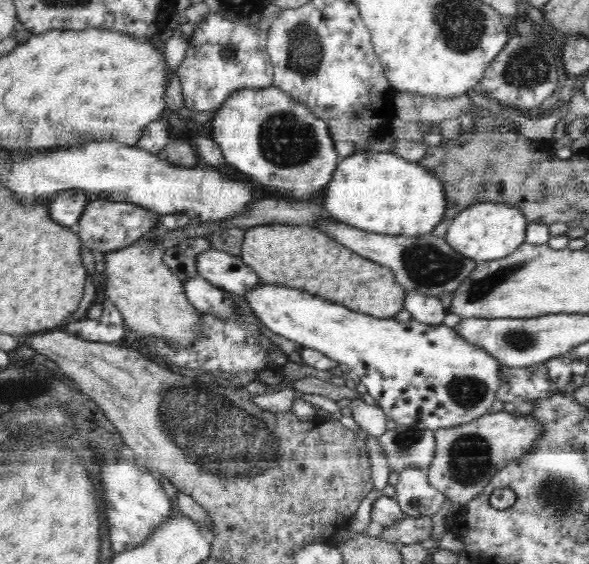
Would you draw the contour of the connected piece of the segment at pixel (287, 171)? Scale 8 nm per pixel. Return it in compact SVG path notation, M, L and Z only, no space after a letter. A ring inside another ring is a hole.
M274 85L263 89L242 89L232 93L226 102L215 110L210 129L211 139L222 149L225 161L231 168L239 170L249 180L262 186L270 186L280 192L288 190L292 194L304 194L304 198L308 198L312 192L320 192L322 188L327 188L340 160L328 124L316 118L304 103L296 102L287 92Z

